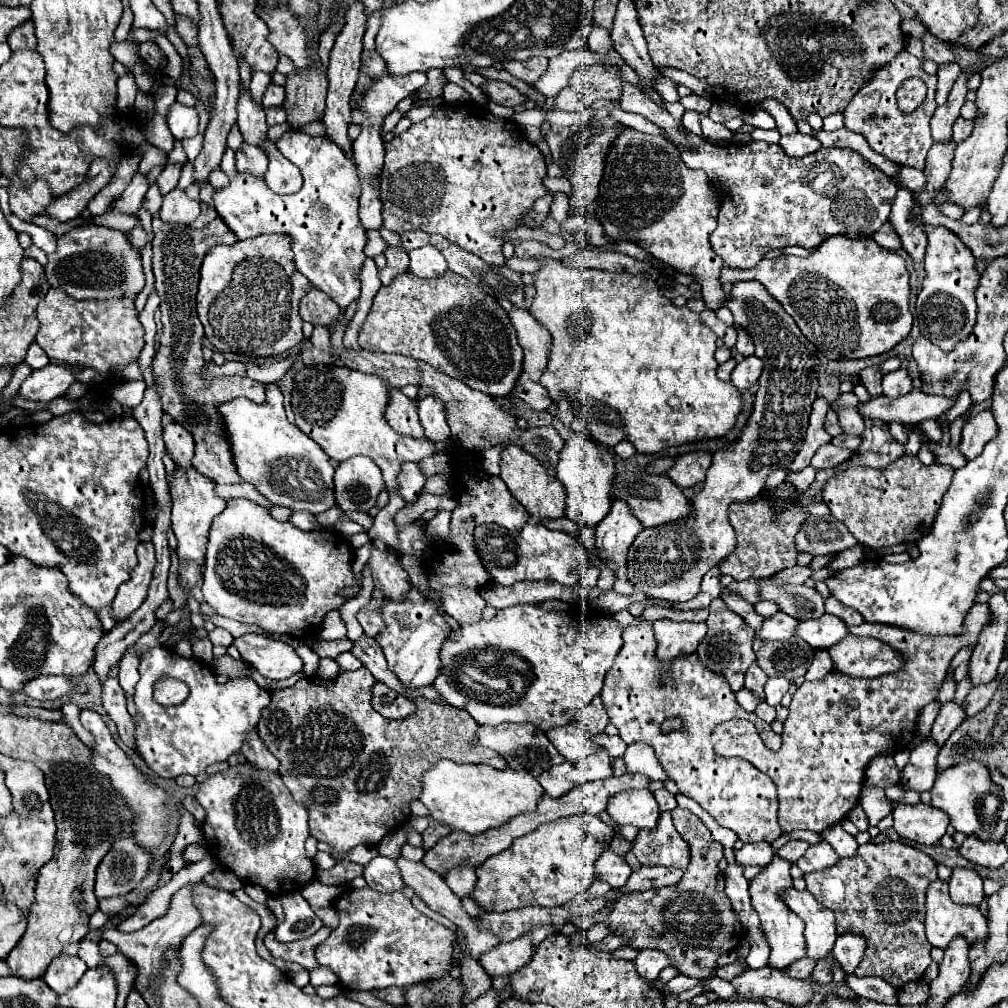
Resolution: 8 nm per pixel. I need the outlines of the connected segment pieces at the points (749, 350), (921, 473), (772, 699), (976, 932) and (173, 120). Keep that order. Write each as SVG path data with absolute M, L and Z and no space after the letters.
M738 329L738 341L736 341L736 351L738 351L740 355L744 355L744 357L750 357L750 355L754 353L754 345L752 345L752 341L750 341L748 333L746 333L746 331L742 331L742 329Z
M904 455L888 465L888 469L850 467L842 471L824 485L822 499L830 507L830 513L868 549L916 543L932 529L942 497L952 483L952 475L954 469L950 465L922 465L918 457Z
M770 677L764 685L764 695L766 695L766 703L770 705L778 705L782 695L788 691L788 679L784 677Z
M936 879L928 885L928 891L926 891L926 937L934 947L946 949L952 937L956 935L966 937L970 943L976 943L978 939L986 939L988 935L986 917L978 907L962 907L952 903L948 895L948 883L942 879Z
M178 101L168 111L168 127L174 139L188 139L198 133L198 113L194 107L180 105Z

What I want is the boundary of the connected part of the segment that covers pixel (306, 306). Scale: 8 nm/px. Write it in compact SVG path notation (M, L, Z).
M312 287L300 301L300 317L312 325L332 325L340 315L340 307L334 299L328 299L322 291Z

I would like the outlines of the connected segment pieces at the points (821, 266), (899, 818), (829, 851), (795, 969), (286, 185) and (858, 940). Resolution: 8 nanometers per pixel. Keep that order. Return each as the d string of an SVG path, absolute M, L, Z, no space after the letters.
M842 235L828 237L818 249L812 251L810 257L796 257L796 255L782 255L776 259L762 259L756 267L740 271L722 267L718 281L720 283L734 283L744 279L760 281L768 293L782 303L784 311L796 321L800 331L814 343L828 359L862 359L870 355L882 355L890 351L896 343L900 343L912 327L912 313L908 309L910 285L908 285L908 271L904 259L880 247L874 239L848 239Z
M900 803L892 811L892 817L894 817L896 833L902 839L908 839L920 845L938 843L950 823L944 811L926 803L916 803L916 805Z
M818 843L818 845L812 845L798 861L798 869L806 875L806 873L812 873L812 871L820 871L820 869L826 869L830 865L834 865L840 857L836 855L836 851L832 849L830 843Z
M800 959L800 961L796 961L796 963L792 963L792 967L788 969L788 971L782 971L782 973L786 973L788 977L796 977L796 979L804 979L804 977L808 977L810 973L812 973L812 969L814 969L814 961L812 959Z
M266 137L262 143L262 149L266 151L270 165L268 171L264 175L266 185L280 195L286 193L296 193L302 187L302 179L300 179L300 169L294 167L284 155L280 155L280 151L276 149L276 145Z
M844 933L836 939L832 955L836 957L836 961L842 965L846 973L854 973L854 969L864 957L864 949L866 949L866 939L862 935Z

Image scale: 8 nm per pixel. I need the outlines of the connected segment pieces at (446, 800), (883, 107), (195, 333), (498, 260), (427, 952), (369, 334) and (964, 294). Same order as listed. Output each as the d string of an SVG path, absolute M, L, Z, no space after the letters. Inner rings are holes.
M440 761L424 773L420 801L430 811L430 819L450 827L480 835L488 829L504 825L508 819L532 811L536 801L544 795L540 783L526 771L494 769L490 765L458 765L454 761Z
M906 49L900 51L900 55L896 55L896 59L892 59L888 65L876 69L872 73L872 77L868 79L868 83L864 83L864 87L852 97L852 101L848 103L848 107L844 109L844 125L866 137L866 141L870 143L870 147L888 157L894 163L900 165L908 165L914 169L924 169L924 159L926 153L932 147L932 137L930 137L930 117L936 109L936 75L926 75L922 69L920 59L916 59L914 55L910 55ZM908 77L920 77L926 87L928 87L928 95L926 101L910 115L902 113L896 105L894 93L898 89L898 85L902 81L906 81Z
M156 213L152 219L152 229L154 229L152 267L158 283L158 295L162 301L160 311L164 323L160 347L152 363L152 373L162 401L162 411L192 433L196 443L196 455L192 459L192 465L196 471L200 471L214 483L242 483L234 465L232 445L218 407L236 397L248 397L254 403L264 403L266 401L264 385L244 377L206 377L204 369L208 361L204 359L202 353L204 329L196 313L198 277L206 251L222 243L234 245L238 239L232 231L226 229L226 223L220 217L202 229L194 229L190 225L180 223L168 225Z
M464 103L458 105L458 109L448 107L446 111L436 111L426 121L412 125L408 131L388 141L386 163L380 175L384 227L398 235L406 231L438 233L490 265L504 265L502 233L516 227L524 213L530 211L532 203L548 193L542 185L542 177L546 175L544 155L518 133L514 121L494 117L486 107L476 103Z
M370 887L348 889L334 901L334 909L340 917L340 925L330 933L330 937L322 945L318 945L316 959L322 967L332 969L338 975L340 985L348 991L372 991L390 985L408 987L420 981L440 977L450 969L454 933L448 927L420 913L402 891L380 893Z
M410 271L400 273L392 279L390 285L382 285L374 297L372 309L362 323L358 345L362 349L382 351L382 353L400 353L420 361L430 363L448 377L460 379L468 387L482 391L490 397L506 397L518 383L524 365L524 353L518 345L516 331L510 323L508 313L496 303L492 295L486 295L480 287L468 279L448 271L448 275L436 279L420 279Z
M926 227L928 247L924 269L926 277L922 283L922 291L916 299L916 319L920 325L922 337L930 339L942 351L952 351L954 345L966 339L972 333L976 323L976 301L974 289L978 285L978 275L974 271L974 255L948 231L946 227Z

